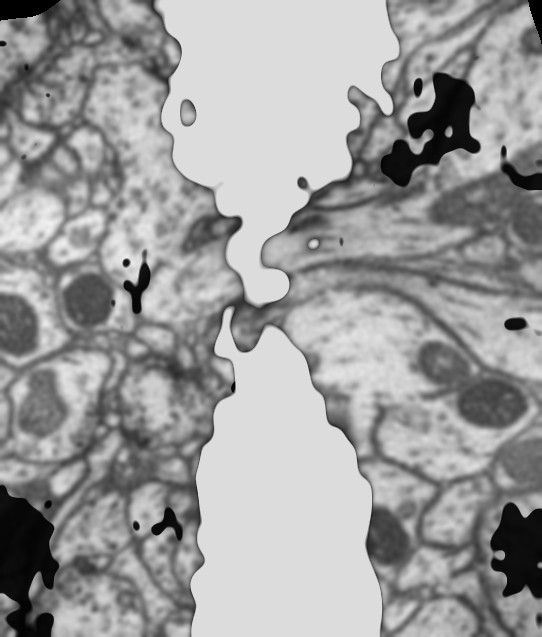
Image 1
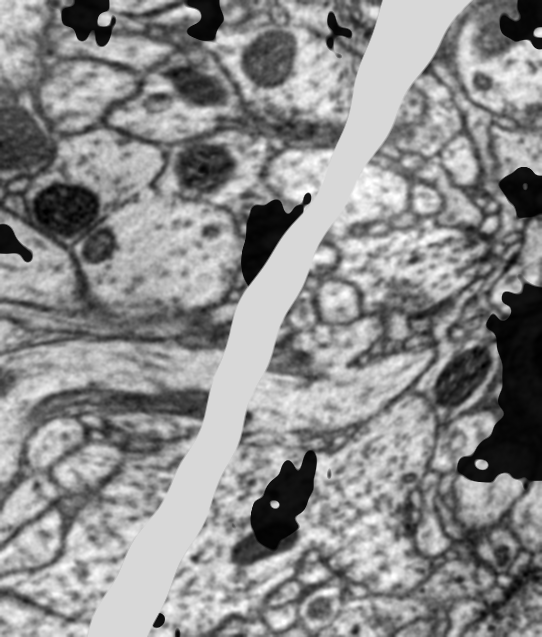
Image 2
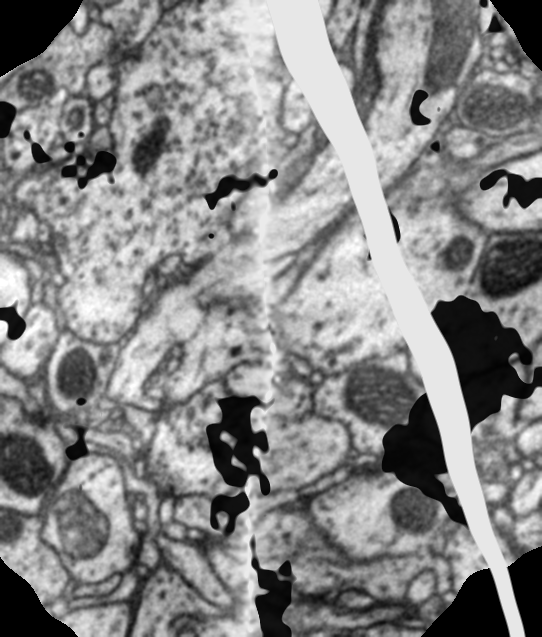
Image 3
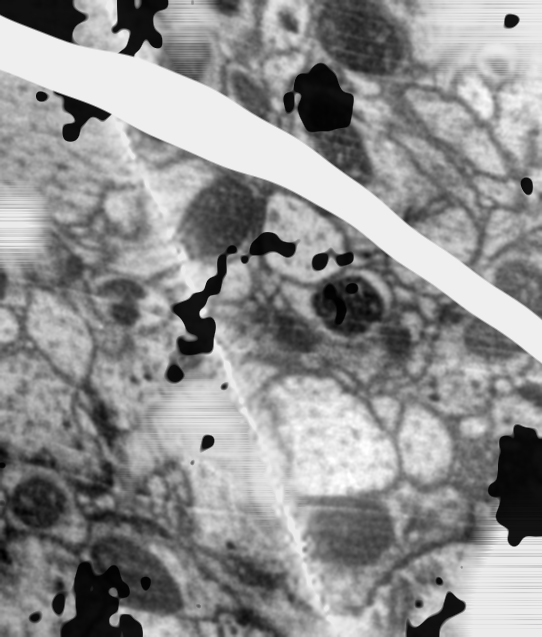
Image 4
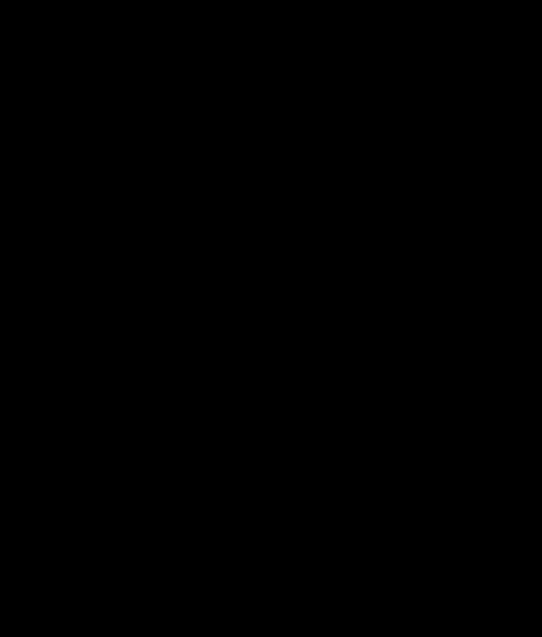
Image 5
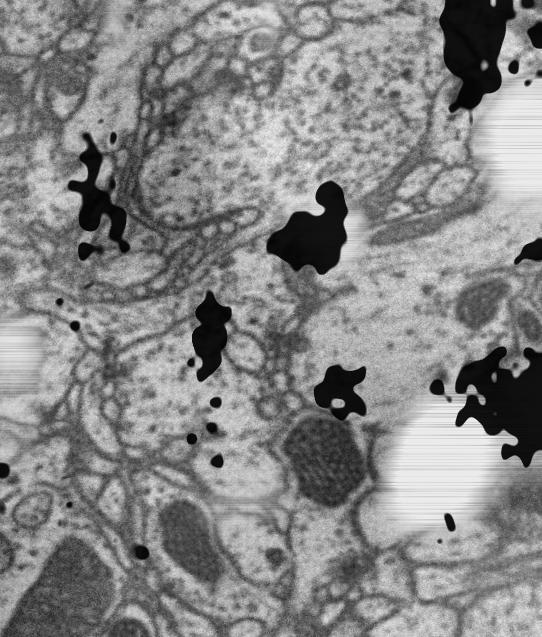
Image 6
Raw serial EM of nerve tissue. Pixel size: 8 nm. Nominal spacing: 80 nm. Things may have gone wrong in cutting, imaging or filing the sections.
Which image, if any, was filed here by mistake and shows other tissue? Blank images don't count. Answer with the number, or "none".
4

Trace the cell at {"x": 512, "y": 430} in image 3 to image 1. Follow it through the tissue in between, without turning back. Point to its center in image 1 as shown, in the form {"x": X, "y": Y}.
{"x": 378, "y": 512}

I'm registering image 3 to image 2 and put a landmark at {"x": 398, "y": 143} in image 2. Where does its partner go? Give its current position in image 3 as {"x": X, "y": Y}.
{"x": 277, "y": 520}

